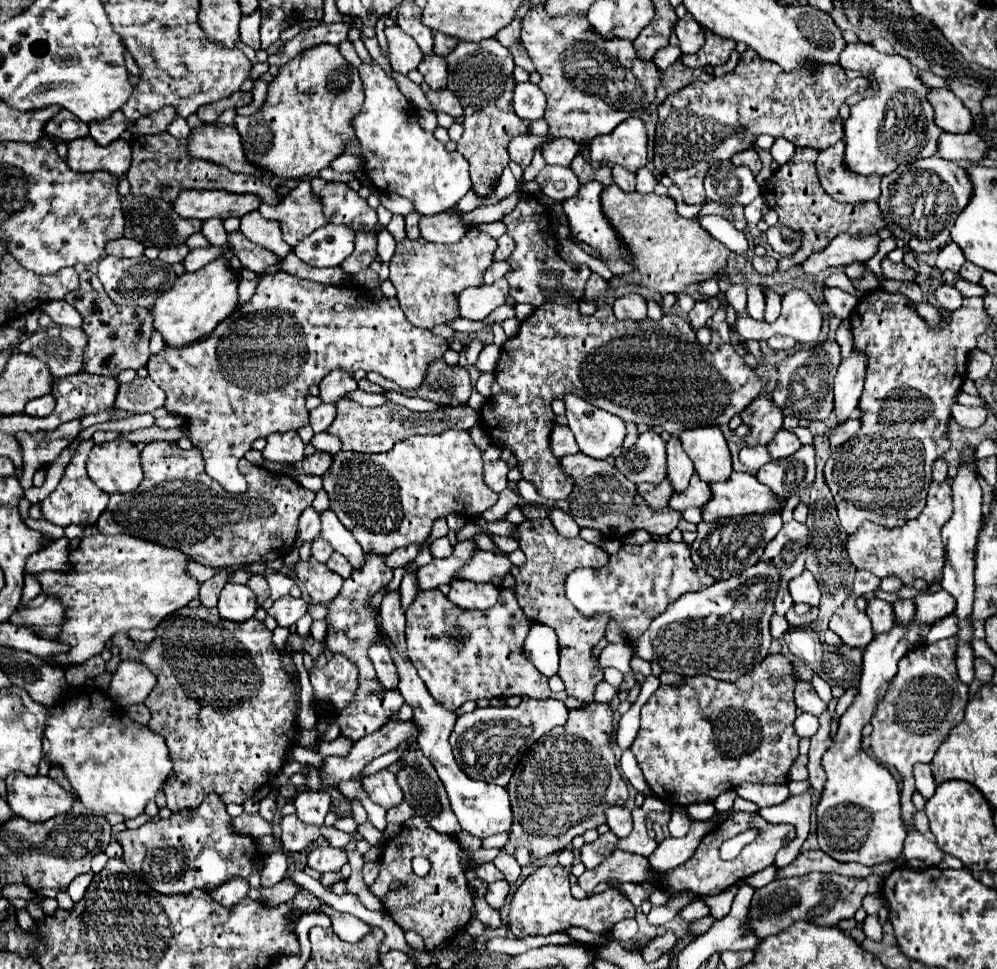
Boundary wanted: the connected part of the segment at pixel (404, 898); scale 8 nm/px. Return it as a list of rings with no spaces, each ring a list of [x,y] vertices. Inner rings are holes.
[[[412,818],[402,824],[402,832],[386,842],[380,854],[380,874],[370,886],[370,892],[384,904],[386,914],[404,930],[414,930],[424,938],[426,952],[436,952],[448,944],[454,934],[462,932],[472,918],[474,896],[466,880],[466,868],[460,862],[460,844],[448,834],[440,834],[424,822],[424,818]],[[414,856],[426,856],[432,862],[432,870],[426,878],[418,878],[412,872]],[[392,882],[402,882],[402,890],[390,890]]]

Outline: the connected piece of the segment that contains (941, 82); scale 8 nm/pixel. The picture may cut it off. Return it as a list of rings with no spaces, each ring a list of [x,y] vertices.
[[[920,70],[920,72],[918,72],[918,78],[922,78],[922,80],[924,80],[924,84],[926,84],[928,88],[942,88],[942,86],[946,86],[946,80],[944,80],[944,78],[940,78],[940,76],[936,76],[934,72]]]

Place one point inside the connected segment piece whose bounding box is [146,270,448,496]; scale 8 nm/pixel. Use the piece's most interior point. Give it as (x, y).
(250, 378)

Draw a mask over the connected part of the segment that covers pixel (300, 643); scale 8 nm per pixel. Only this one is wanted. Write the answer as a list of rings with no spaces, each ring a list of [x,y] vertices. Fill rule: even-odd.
[[[294,632],[294,634],[290,636],[288,648],[290,648],[290,650],[306,650],[306,652],[310,652],[314,658],[324,650],[324,646],[322,646],[318,640],[314,640],[312,636],[300,636],[298,632]]]

